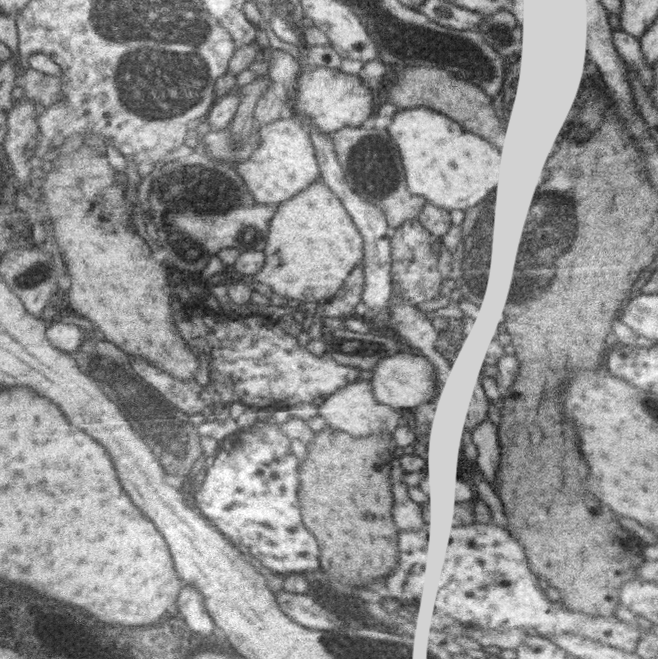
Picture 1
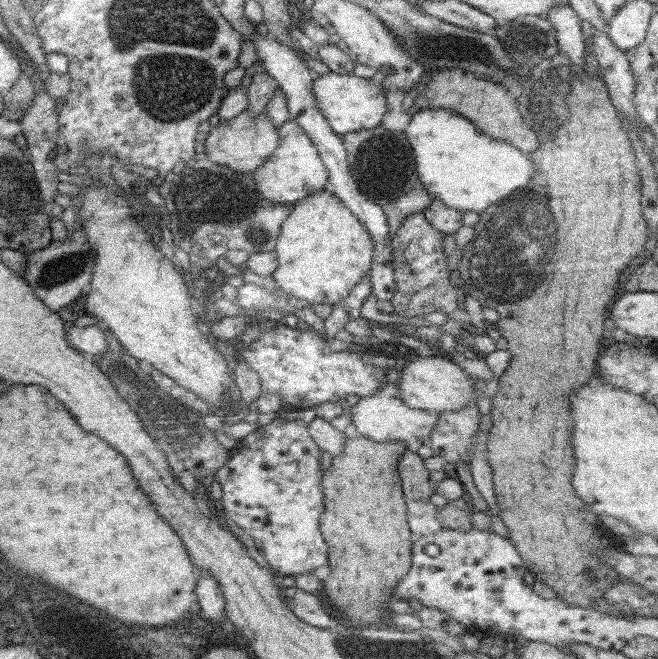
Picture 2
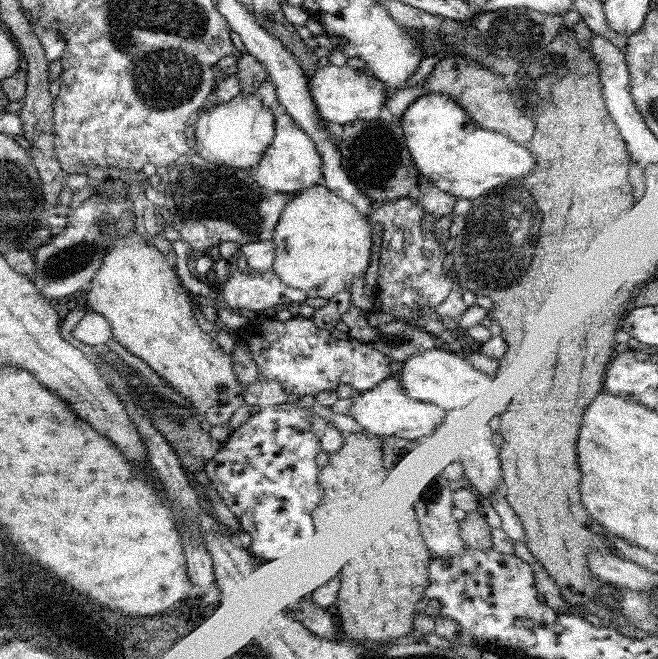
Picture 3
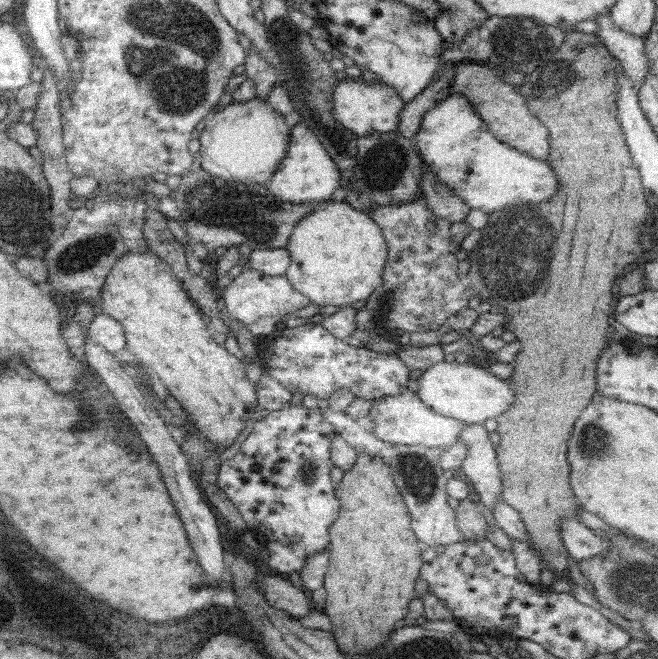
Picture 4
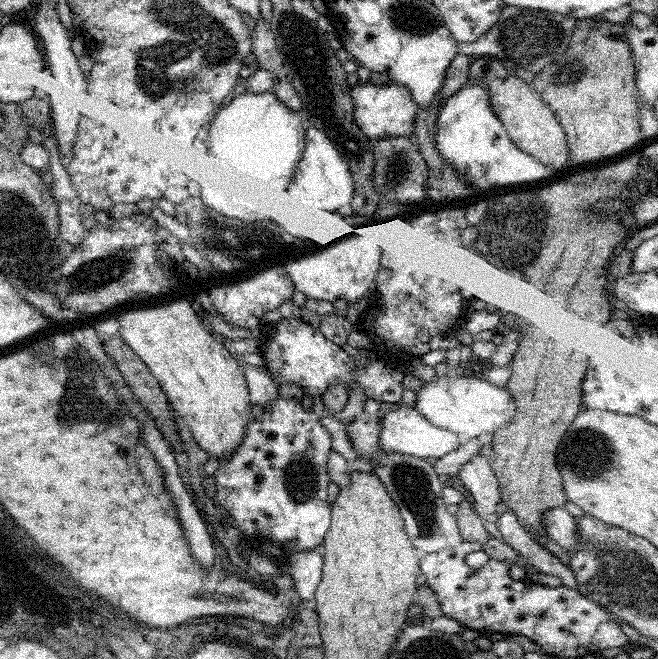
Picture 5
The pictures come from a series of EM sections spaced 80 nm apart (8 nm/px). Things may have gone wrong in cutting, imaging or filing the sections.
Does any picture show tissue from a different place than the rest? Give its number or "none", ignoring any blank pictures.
none

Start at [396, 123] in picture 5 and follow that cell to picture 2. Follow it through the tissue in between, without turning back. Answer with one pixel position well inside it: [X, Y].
[351, 104]

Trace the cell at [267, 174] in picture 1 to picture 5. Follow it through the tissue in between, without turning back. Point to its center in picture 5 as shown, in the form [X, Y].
[324, 183]

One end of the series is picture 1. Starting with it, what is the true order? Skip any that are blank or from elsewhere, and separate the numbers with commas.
1, 2, 3, 4, 5

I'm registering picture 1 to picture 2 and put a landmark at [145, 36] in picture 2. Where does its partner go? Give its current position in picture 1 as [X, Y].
[133, 34]

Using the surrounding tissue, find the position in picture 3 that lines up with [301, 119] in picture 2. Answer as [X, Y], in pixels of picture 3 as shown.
[291, 109]

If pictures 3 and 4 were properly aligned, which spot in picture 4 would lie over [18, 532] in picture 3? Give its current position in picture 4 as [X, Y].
[24, 538]

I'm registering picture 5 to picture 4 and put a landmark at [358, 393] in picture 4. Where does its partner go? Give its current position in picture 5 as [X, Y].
[348, 401]

